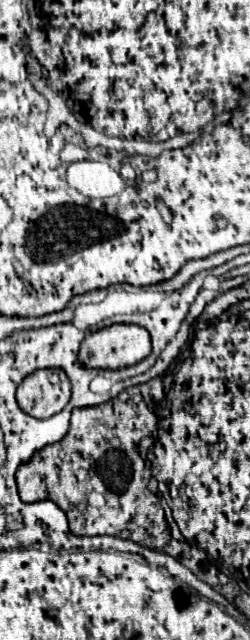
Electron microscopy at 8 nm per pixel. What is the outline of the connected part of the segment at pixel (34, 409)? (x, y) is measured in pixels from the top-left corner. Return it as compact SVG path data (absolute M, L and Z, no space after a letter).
M40 369L28 375L16 389L20 409L36 419L60 413L70 401L70 381L60 369Z

